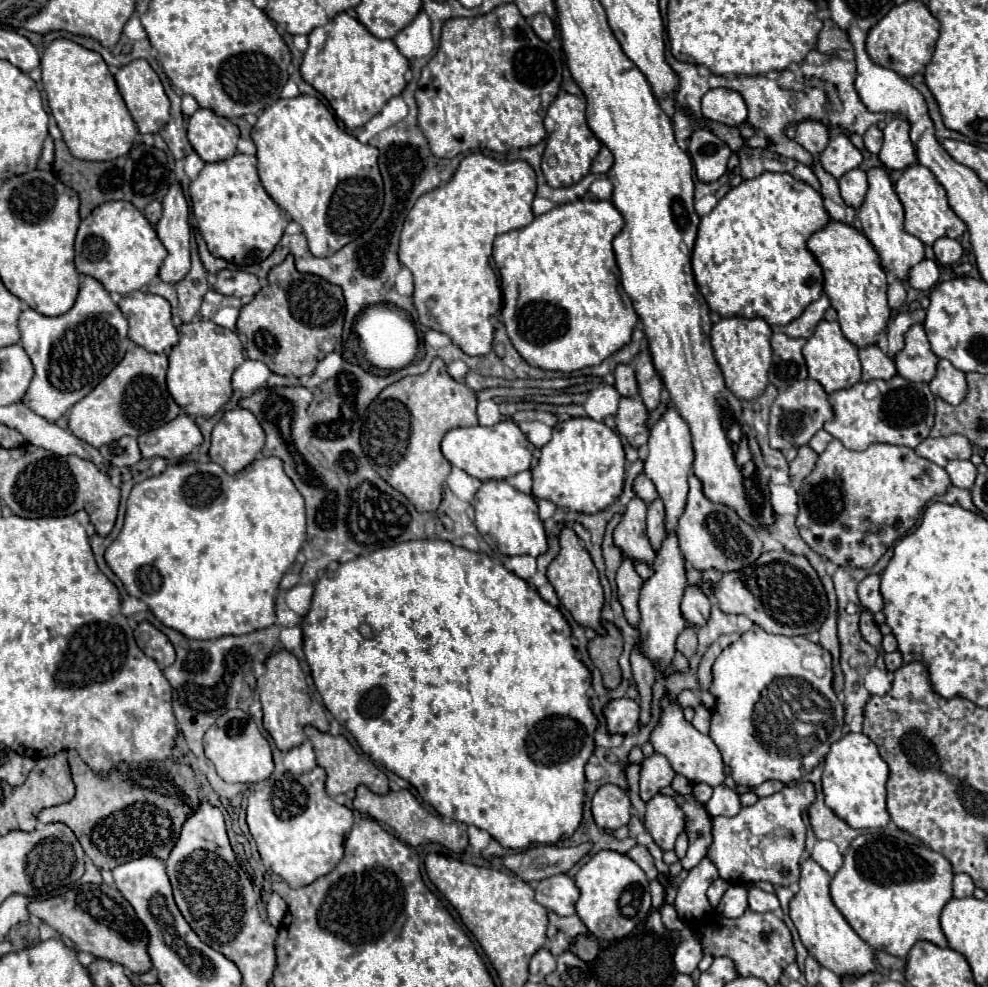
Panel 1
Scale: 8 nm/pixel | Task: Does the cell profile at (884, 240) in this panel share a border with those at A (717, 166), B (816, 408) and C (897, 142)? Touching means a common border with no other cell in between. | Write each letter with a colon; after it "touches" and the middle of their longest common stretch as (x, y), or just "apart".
A: apart
B: apart
C: touches (885, 168)

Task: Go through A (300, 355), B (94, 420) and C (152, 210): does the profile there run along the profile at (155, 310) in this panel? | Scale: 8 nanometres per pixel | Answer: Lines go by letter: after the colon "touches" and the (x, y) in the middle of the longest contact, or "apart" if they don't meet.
A: apart
B: touches (147, 350)
C: apart

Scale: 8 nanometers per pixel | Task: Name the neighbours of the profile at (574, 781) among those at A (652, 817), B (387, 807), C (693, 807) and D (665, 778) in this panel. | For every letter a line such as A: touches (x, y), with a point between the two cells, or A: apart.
A: apart
B: touches (442, 816)
C: apart
D: apart

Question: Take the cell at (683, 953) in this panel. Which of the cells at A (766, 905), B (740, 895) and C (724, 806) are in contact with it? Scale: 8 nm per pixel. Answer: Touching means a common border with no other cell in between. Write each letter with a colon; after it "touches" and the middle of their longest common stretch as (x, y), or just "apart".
A: apart
B: apart
C: apart

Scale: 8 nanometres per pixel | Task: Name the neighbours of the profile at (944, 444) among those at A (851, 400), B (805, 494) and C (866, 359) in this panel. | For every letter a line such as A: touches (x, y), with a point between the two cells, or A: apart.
A: touches (920, 441)
B: touches (928, 459)
C: apart

